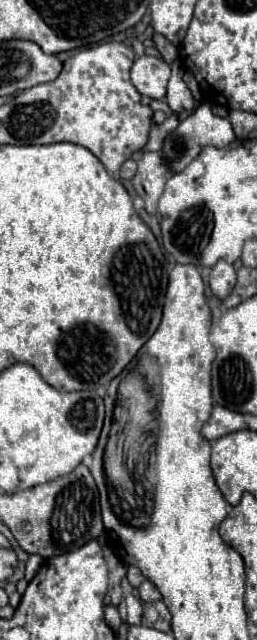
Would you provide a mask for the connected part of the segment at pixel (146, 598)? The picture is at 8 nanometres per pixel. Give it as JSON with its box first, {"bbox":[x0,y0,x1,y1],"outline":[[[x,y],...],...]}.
{"bbox":[138,581,162,603],"outline":[[[144,581],[144,583],[140,585],[140,589],[138,589],[138,593],[140,593],[140,599],[142,599],[144,603],[154,603],[154,601],[158,601],[158,599],[162,599],[162,595],[160,595],[160,591],[156,589],[156,585],[154,585],[152,581]]]}

